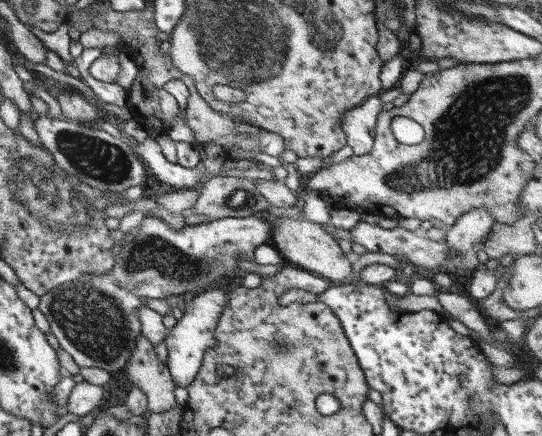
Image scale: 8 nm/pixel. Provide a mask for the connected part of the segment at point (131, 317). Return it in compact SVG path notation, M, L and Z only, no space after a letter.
M267 215L249 217L226 217L212 220L197 226L185 225L182 229L173 229L158 217L144 217L133 241L125 242L120 255L115 258L114 267L107 273L95 273L92 282L75 282L59 285L40 296L39 309L50 324L50 331L56 336L61 348L71 354L80 368L104 368L108 373L122 370L135 341L142 336L141 325L137 318L137 309L146 306L140 297L166 299L170 295L192 291L194 294L210 289L212 285L224 284L231 288L242 285L242 277L248 273L238 266L239 257L254 262L253 251L256 246L270 242L273 229Z

